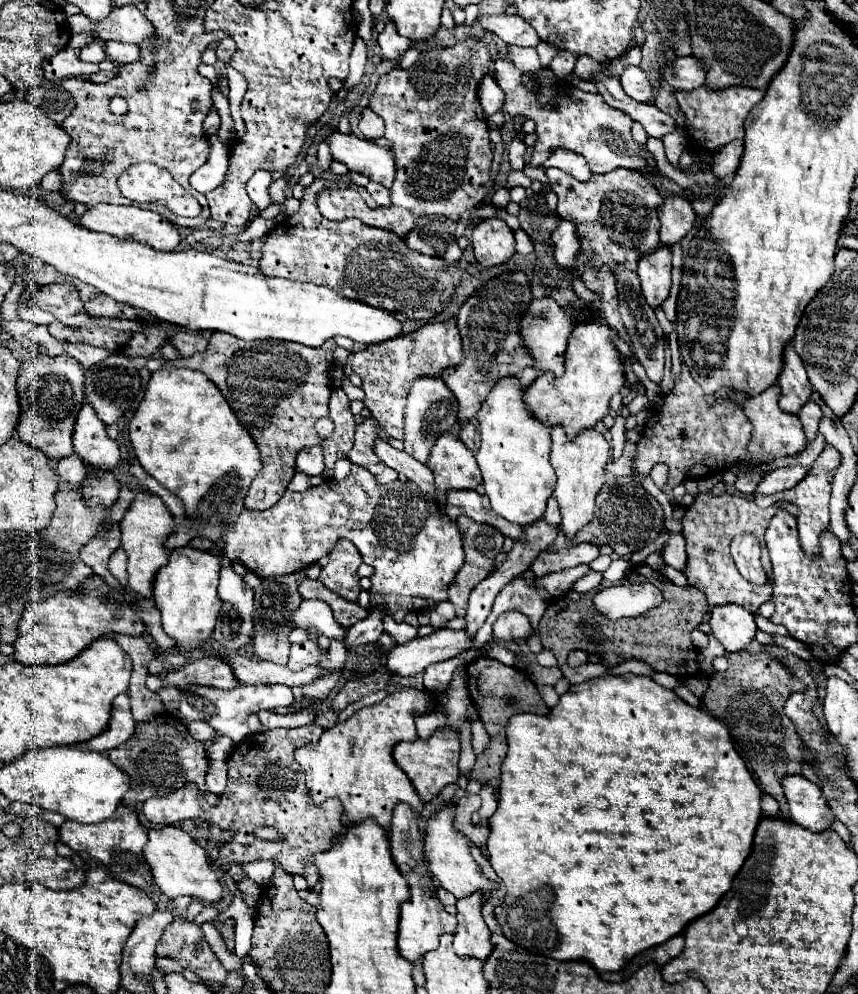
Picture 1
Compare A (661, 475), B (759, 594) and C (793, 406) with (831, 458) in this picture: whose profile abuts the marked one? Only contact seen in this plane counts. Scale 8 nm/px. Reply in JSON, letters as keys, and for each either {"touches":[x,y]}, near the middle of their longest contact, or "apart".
{"A":"apart","B":{"touches":[760,506]},"C":"apart"}

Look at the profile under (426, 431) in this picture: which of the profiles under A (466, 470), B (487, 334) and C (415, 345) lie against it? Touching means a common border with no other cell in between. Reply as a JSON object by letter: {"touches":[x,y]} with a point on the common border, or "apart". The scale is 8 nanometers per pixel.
{"A":{"touches":[434,443]},"B":{"touches":[453,396]},"C":{"touches":[406,399]}}

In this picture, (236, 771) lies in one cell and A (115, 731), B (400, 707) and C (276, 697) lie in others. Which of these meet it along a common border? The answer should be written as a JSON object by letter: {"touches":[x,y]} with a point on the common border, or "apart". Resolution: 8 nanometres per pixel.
{"A":"apart","B":{"touches":[309,792]},"C":{"touches":[243,738]}}

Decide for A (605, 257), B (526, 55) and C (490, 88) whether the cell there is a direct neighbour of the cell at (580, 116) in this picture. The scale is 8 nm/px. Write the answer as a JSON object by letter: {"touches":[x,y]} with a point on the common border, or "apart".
{"A":{"touches":[624,168]},"B":{"touches":[512,62]},"C":{"touches":[501,89]}}

